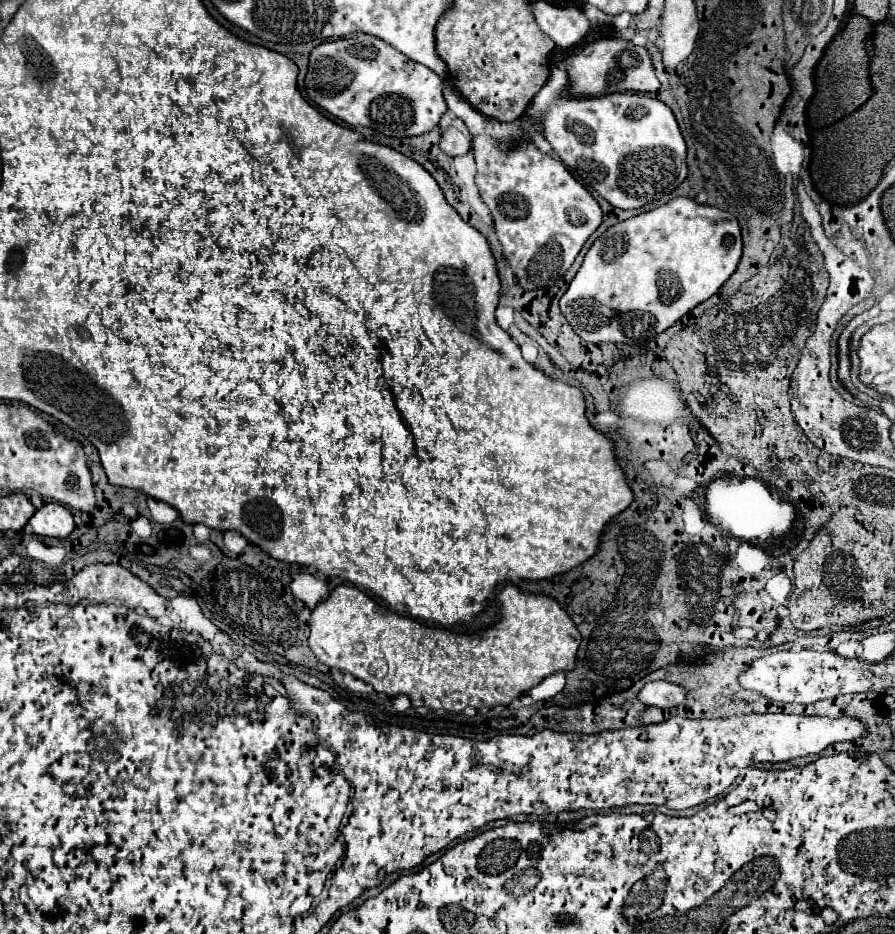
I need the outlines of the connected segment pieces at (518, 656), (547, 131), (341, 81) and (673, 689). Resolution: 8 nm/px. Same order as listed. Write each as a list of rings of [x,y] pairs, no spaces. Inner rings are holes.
[[[507,584],[497,592],[495,602],[499,604],[501,618],[491,624],[491,628],[469,634],[453,632],[447,628],[425,628],[423,624],[395,612],[381,614],[377,604],[359,588],[337,586],[311,610],[309,646],[323,664],[341,672],[349,672],[387,696],[407,694],[413,706],[463,712],[463,708],[467,706],[491,708],[497,704],[509,704],[513,698],[539,684],[545,676],[557,670],[571,670],[575,666],[575,654],[581,642],[581,634],[577,632],[567,612],[551,596],[523,594],[515,584]]]
[[[553,66],[525,116],[541,128],[555,154],[585,188],[595,190],[615,208],[631,210],[657,202],[685,180],[687,146],[667,104],[645,94],[575,96],[569,90],[567,70]],[[623,168],[637,170],[623,178]]]
[[[355,34],[351,38],[323,42],[313,48],[309,56],[309,72],[305,78],[309,98],[323,110],[351,126],[367,126],[385,136],[419,136],[437,128],[441,116],[447,112],[447,102],[441,92],[441,78],[423,64],[415,64],[399,54],[391,44],[371,34]]]
[[[653,680],[647,682],[639,694],[637,700],[641,700],[645,706],[657,706],[657,708],[673,708],[687,700],[689,690],[681,684],[665,682],[665,680]]]

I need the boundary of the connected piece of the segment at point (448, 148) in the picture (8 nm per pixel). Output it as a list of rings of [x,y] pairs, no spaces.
[[[451,126],[451,128],[443,130],[439,146],[449,156],[463,156],[463,154],[469,152],[471,142],[469,142],[469,138],[461,130],[457,130],[455,126]]]

